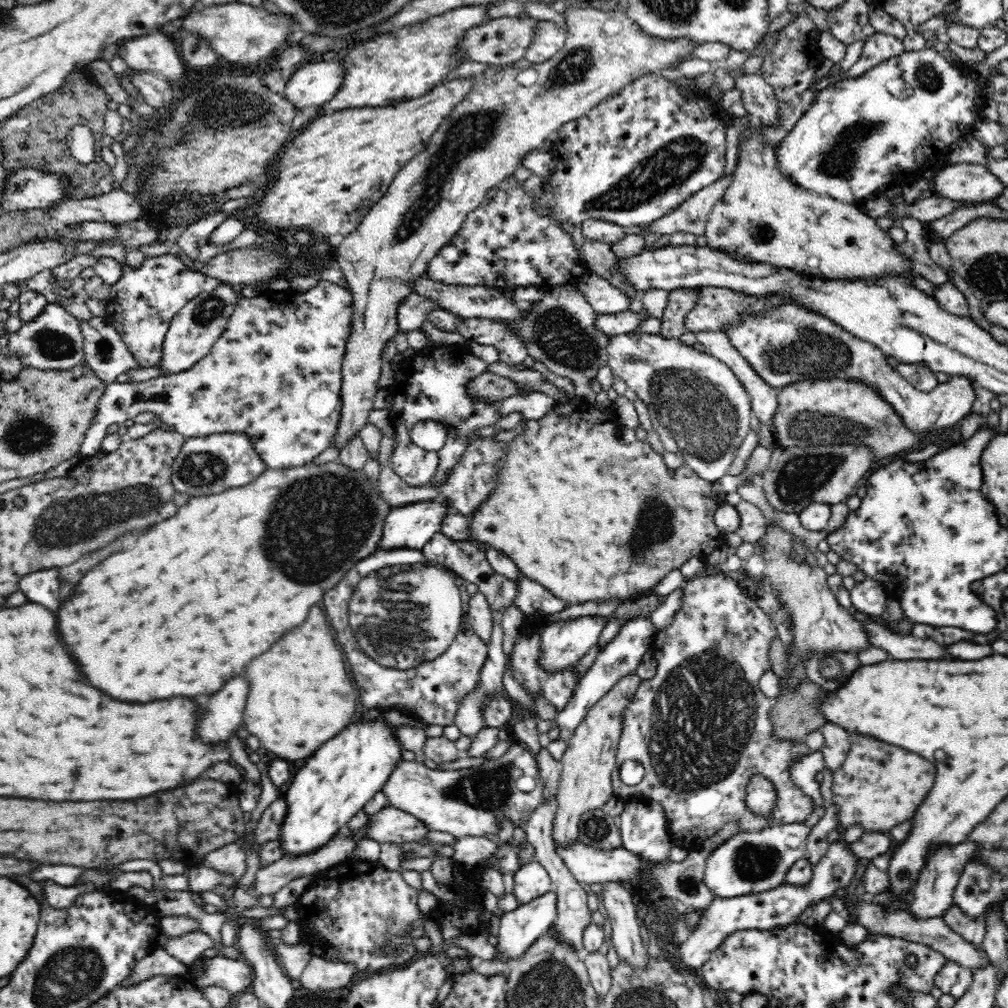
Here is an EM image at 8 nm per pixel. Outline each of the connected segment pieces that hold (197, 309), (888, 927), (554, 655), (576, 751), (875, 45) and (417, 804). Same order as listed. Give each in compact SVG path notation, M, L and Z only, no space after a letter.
M220 283L214 290L198 294L172 318L163 341L163 348L160 350L160 362L156 364L162 375L184 372L210 352L216 340L224 333L228 318L232 316L240 300L236 291L233 286Z
M845 901L846 910L854 912L858 916L858 924L867 928L870 933L878 933L883 935L890 935L893 937L900 937L907 939L908 941L918 942L938 950L945 955L948 961L954 961L955 963L961 964L966 968L973 971L983 969L986 965L990 964L990 959L986 954L986 951L982 946L976 946L967 940L964 940L962 936L956 934L952 929L946 926L946 923L940 917L927 918L926 920L916 919L908 908L903 911L896 911L893 913L884 913L884 909L878 904L870 904L861 901L860 903L854 904L854 906L848 905Z
M583 616L577 619L560 621L547 624L538 633L540 641L540 654L538 654L538 666L546 673L557 673L574 667L584 655L596 645L598 636L606 624L606 617Z
M634 672L623 676L592 708L588 708L584 720L576 726L568 740L568 748L563 755L561 764L561 779L556 794L557 810L552 826L552 841L554 848L567 847L579 840L580 818L592 810L602 810L603 806L613 796L611 782L616 778L616 752L622 730L622 712L634 696L636 688L642 679Z
M875 31L870 36L863 36L862 40L861 55L854 66L848 70L848 78L861 76L870 68L880 65L880 62L907 51L902 38L883 32Z
M524 744L509 745L504 756L464 770L430 770L422 763L400 762L384 786L390 805L424 822L431 830L448 832L456 839L465 836L490 837L499 834L499 825L508 819L514 830L528 826L530 814L544 806L544 779L536 756Z

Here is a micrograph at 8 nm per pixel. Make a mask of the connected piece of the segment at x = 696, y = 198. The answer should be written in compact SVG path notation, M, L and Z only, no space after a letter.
M733 172L724 174L722 178L710 186L693 194L670 214L644 226L638 234L642 235L643 238L650 236L650 234L655 234L660 238L662 235L671 235L674 232L705 234L706 222L708 215L712 212L713 204L721 200L721 196L729 187L732 177Z

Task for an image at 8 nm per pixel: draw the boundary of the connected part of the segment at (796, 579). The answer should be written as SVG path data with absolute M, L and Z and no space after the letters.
M766 527L766 538L761 541L766 549L763 552L765 570L762 577L766 578L769 588L791 614L793 630L795 630L793 642L795 654L802 656L808 650L815 650L815 652L828 650L835 654L842 651L859 653L872 647L868 633L860 621L857 621L846 608L838 603L836 595L832 593L835 585L826 572L814 565L812 559L804 559L801 555L797 561L791 558L792 546L798 546L794 535L784 533L778 527Z

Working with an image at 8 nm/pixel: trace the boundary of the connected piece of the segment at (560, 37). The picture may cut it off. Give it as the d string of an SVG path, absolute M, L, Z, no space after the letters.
M538 21L534 28L532 40L524 52L523 59L531 64L541 64L552 58L564 46L566 33L553 21Z

